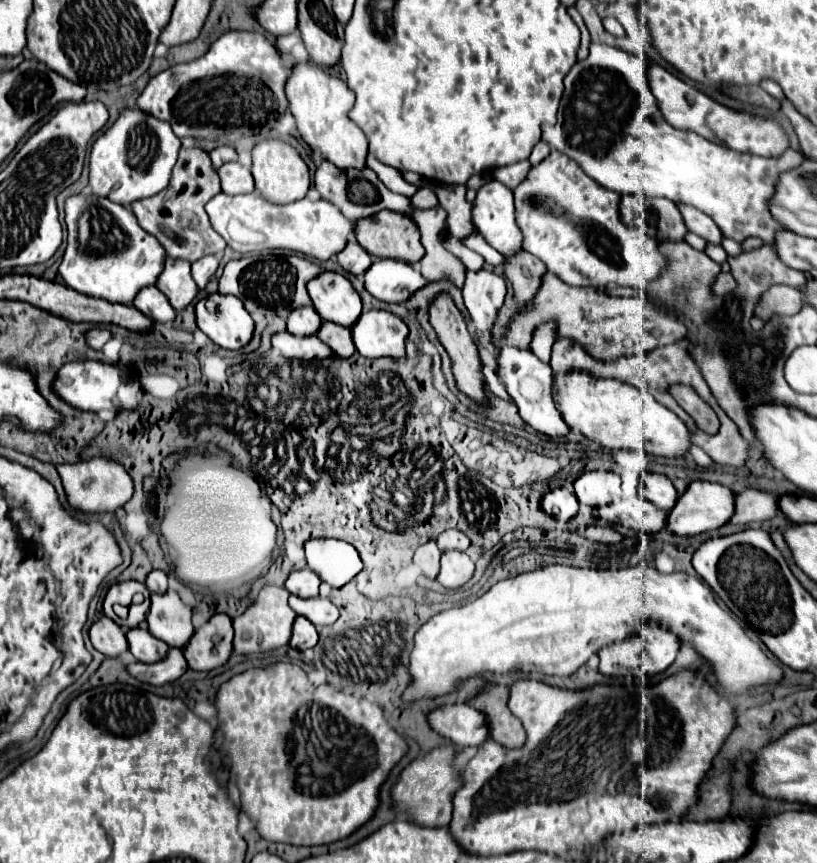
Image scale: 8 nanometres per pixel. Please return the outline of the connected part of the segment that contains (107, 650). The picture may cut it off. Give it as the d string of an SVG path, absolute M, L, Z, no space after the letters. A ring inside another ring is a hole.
M101 616L91 628L89 628L89 638L93 642L93 646L103 652L109 658L121 656L123 652L129 650L127 638L125 638L125 630L115 624L111 618Z

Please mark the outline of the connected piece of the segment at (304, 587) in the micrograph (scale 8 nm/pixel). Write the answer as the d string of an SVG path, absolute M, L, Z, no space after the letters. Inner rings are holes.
M303 568L303 570L289 574L285 588L299 598L315 598L319 596L319 584L321 584L319 576L313 570Z

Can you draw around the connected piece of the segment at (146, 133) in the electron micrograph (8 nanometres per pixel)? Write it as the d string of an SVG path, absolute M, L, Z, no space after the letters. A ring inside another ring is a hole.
M137 108L123 110L117 122L93 144L89 170L91 192L127 208L135 200L159 194L169 186L179 144L179 138L173 136L173 130L163 120L153 120L153 116L145 116Z

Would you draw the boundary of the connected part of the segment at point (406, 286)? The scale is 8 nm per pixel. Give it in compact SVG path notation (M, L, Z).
M377 260L365 274L367 292L387 304L403 304L423 286L427 286L427 280L419 270L401 264L401 260Z

